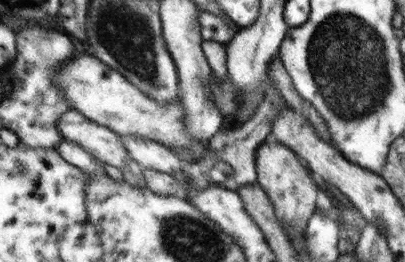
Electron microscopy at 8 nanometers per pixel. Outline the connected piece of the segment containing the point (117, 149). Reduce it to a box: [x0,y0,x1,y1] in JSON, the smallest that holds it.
[56,109,132,169]

